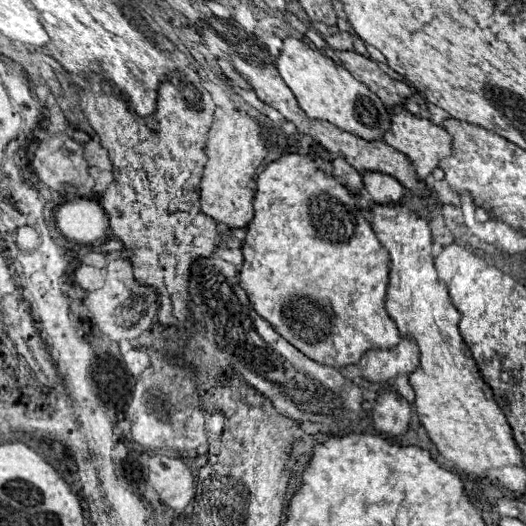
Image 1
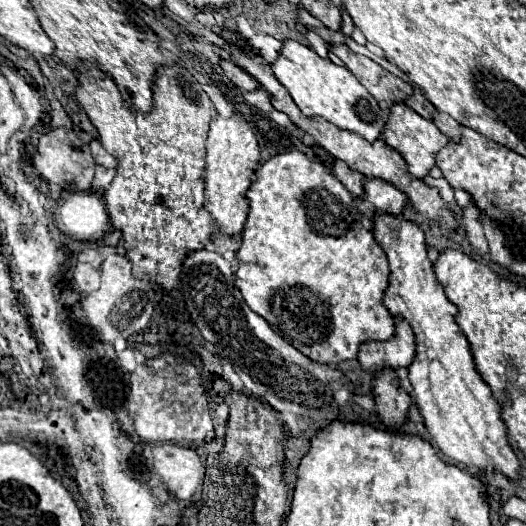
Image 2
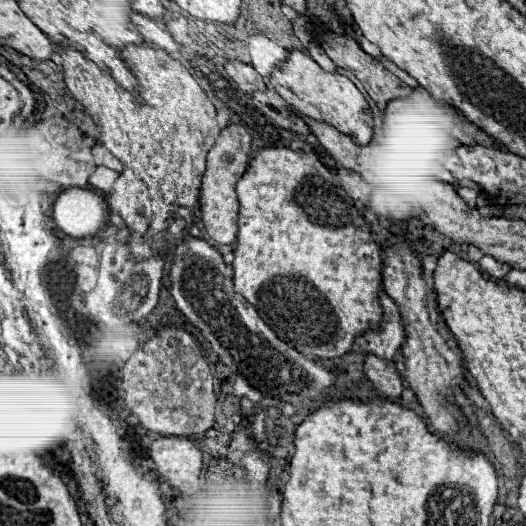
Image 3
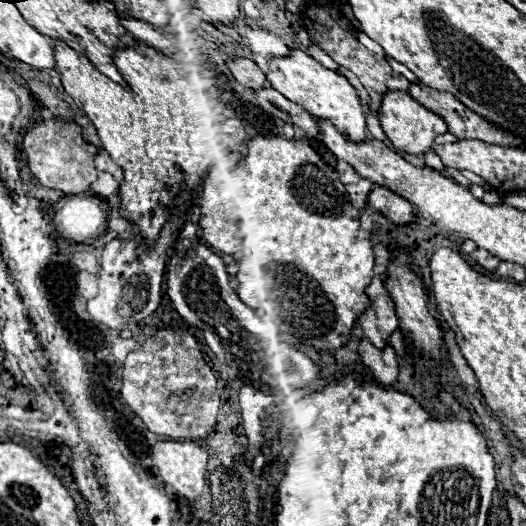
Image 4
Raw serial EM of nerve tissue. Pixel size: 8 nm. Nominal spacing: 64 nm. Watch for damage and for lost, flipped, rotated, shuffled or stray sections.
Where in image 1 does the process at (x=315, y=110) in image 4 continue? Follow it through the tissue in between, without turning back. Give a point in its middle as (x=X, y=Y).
(x=327, y=91)

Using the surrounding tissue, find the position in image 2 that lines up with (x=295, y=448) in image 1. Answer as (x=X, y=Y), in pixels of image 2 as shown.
(x=299, y=448)

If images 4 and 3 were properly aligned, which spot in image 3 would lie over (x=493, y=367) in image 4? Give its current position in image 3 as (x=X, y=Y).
(x=495, y=374)

